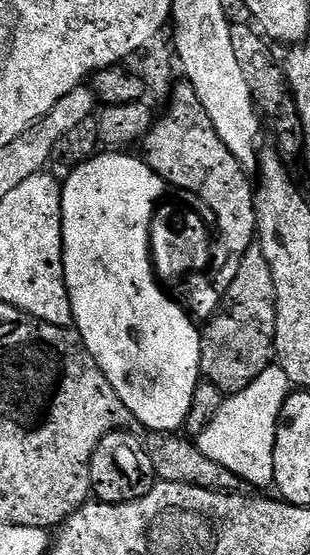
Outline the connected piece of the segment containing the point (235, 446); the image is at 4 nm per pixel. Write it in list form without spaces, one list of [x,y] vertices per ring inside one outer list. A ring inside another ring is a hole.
[[[271,366],[264,370],[264,374],[260,374],[260,378],[256,378],[244,390],[227,395],[222,401],[220,410],[216,414],[216,418],[212,418],[212,422],[208,422],[208,426],[203,432],[197,436],[196,443],[200,450],[204,450],[204,454],[208,454],[208,458],[212,458],[212,462],[220,462],[220,466],[224,466],[224,470],[232,470],[232,474],[236,474],[247,485],[255,484],[255,489],[266,490],[274,483],[274,443],[276,442],[276,426],[280,418],[280,410],[284,406],[284,402],[290,397],[292,385],[288,374],[284,374],[284,370],[277,366]]]

